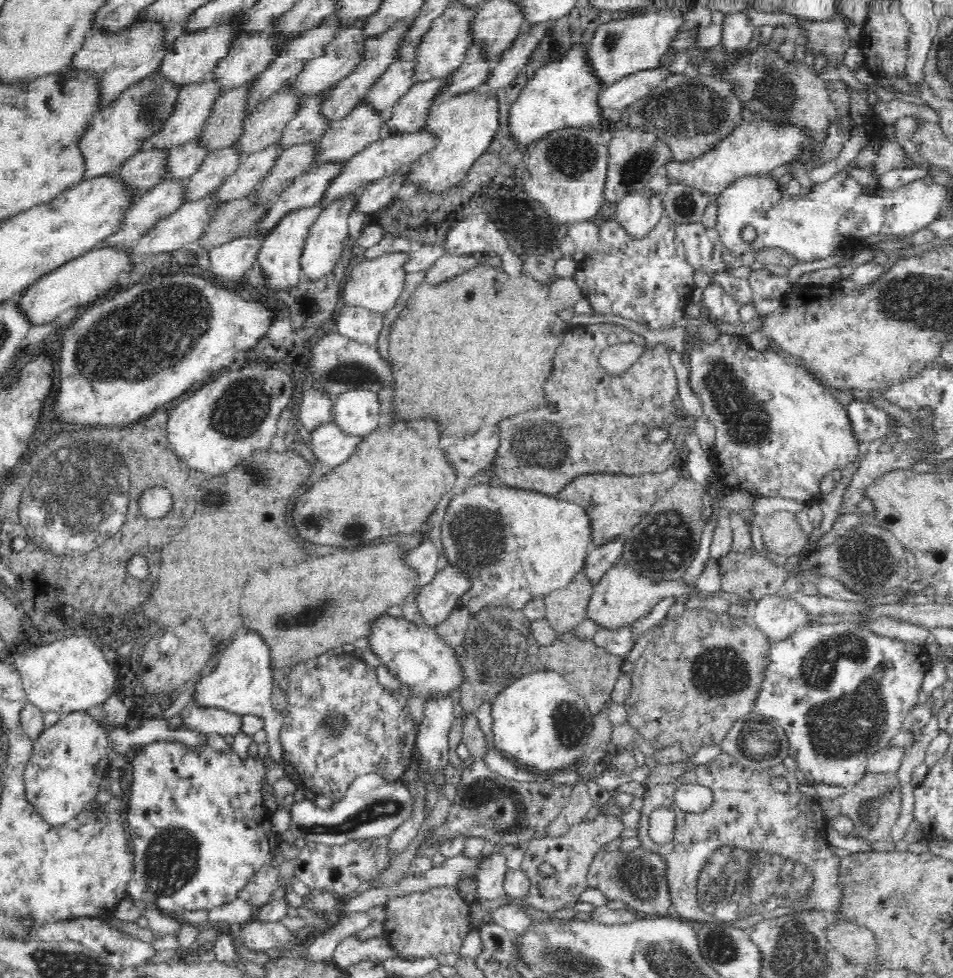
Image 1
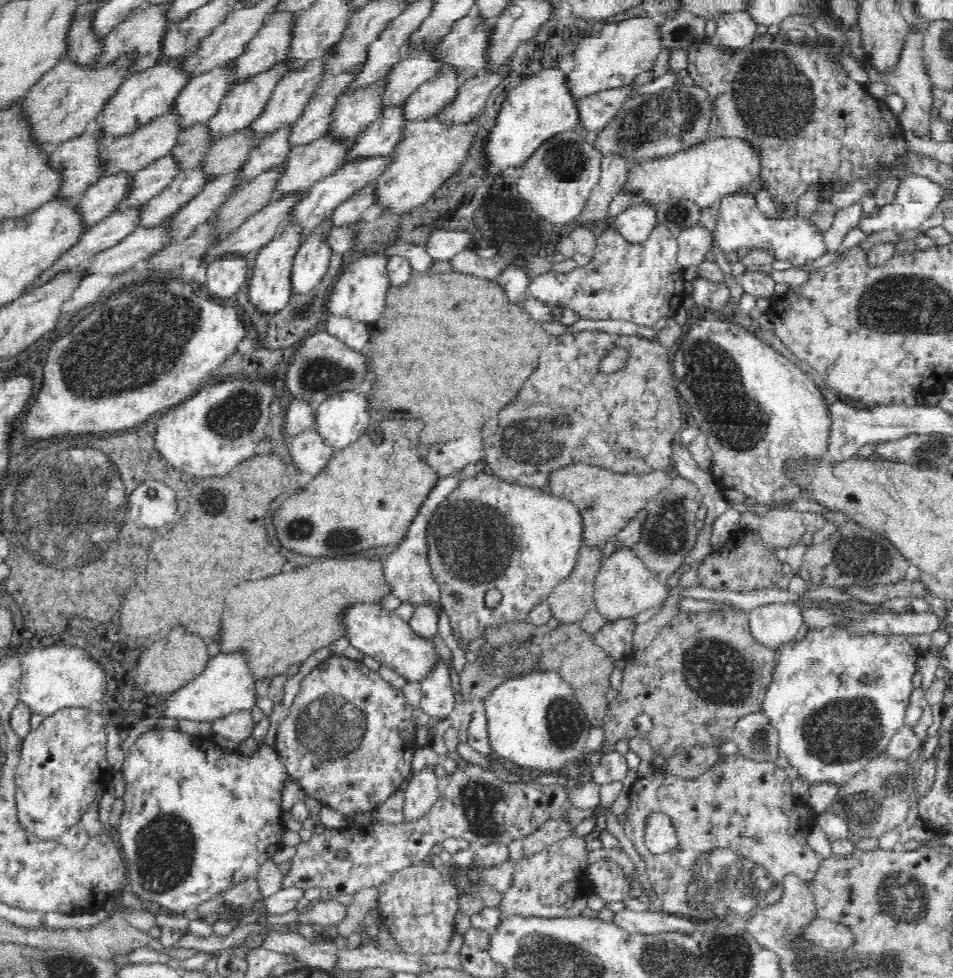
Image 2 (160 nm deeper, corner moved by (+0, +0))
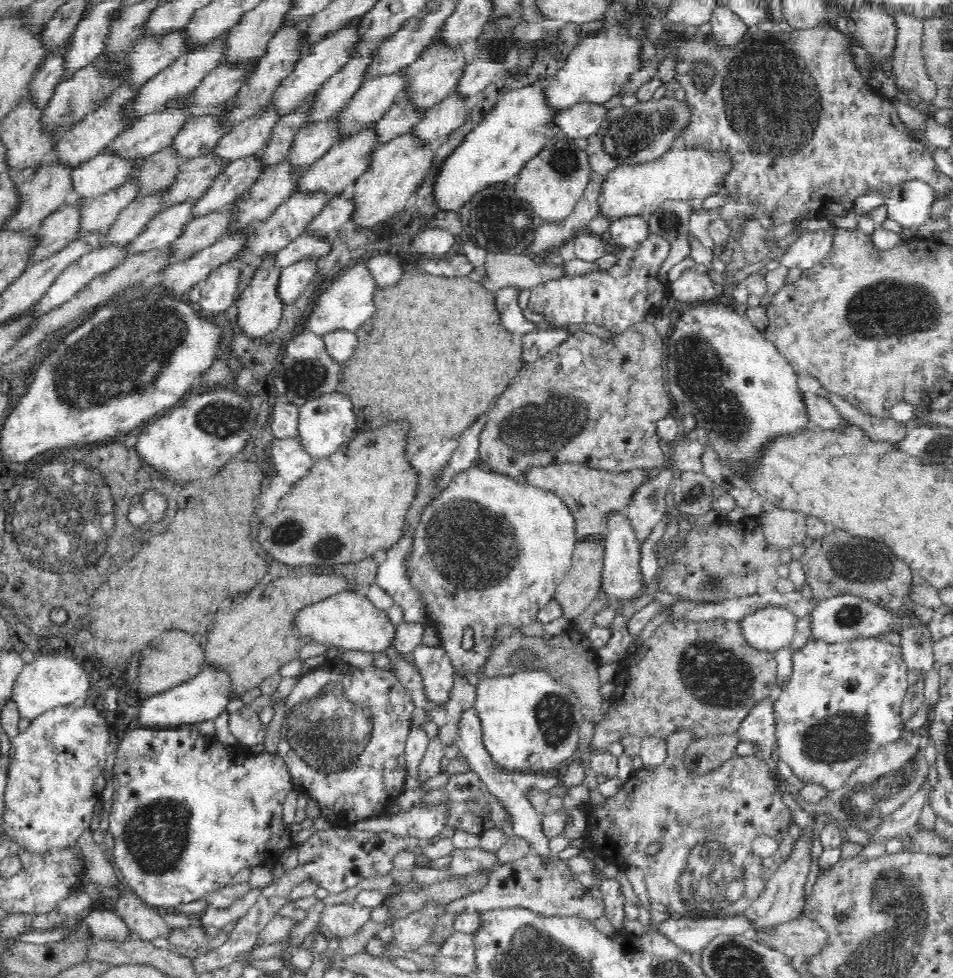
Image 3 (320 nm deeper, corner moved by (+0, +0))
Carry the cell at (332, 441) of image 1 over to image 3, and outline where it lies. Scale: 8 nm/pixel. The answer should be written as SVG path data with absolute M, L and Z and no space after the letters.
M298 435L288 439L272 438L269 458L274 470L277 470L275 474L291 485L302 480L316 461L312 453L306 451Z

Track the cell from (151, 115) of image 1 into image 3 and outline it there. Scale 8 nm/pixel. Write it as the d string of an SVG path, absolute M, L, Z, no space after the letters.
M56 158L15 171L14 181L22 191L23 204L2 229L37 230L49 214L64 207L68 198L72 198L70 195L74 190L74 170L70 163L64 163L62 159Z

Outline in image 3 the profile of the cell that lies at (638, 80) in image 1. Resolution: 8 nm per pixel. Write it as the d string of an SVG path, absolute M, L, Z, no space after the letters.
M584 101L563 108L554 121L558 123L561 134L566 134L571 139L588 139L606 122L608 112L608 108L602 103Z

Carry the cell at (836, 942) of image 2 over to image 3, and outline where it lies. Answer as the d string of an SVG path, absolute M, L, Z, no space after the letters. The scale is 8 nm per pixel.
M803 916L800 919L782 924L776 931L770 933L755 934L756 941L766 943L766 945L783 952L788 958L801 954L805 957L814 957L824 948L830 945L830 935L827 930L816 920Z

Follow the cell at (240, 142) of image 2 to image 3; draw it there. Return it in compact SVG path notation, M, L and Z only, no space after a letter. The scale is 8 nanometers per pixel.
M214 151L184 159L180 174L176 174L176 180L168 187L170 192L166 192L167 207L202 198L208 186L216 182L216 176L220 176L228 164L226 159L222 159Z

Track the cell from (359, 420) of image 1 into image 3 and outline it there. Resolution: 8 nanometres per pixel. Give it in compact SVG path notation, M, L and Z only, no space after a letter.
M341 390L324 394L300 408L298 436L302 438L302 445L306 451L312 453L316 460L337 452L344 444L350 443L359 432L358 416L354 414L351 397Z

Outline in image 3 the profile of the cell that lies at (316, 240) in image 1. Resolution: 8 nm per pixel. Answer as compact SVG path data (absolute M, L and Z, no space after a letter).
M308 257L281 269L278 295L286 305L292 304L298 296L304 294L316 278L318 266L316 259Z

